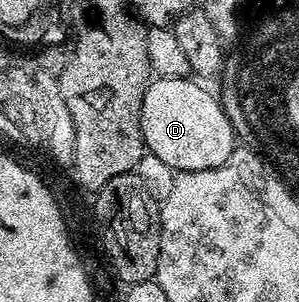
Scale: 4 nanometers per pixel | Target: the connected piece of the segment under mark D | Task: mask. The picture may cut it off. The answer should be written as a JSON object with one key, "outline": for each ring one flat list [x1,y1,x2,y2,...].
{"outline":[[168,76,151,79,146,87,144,102,142,103,142,133,149,155,155,156,162,164,167,164,174,172,191,172,192,170,208,170,228,162,234,153,234,128,226,117,226,112,214,101,210,92,205,92,193,79]]}

